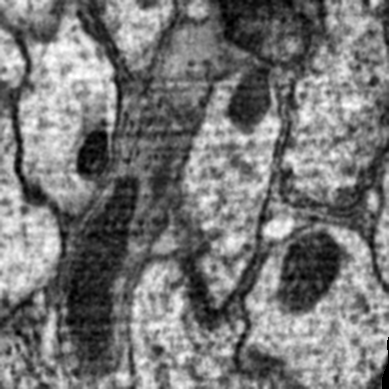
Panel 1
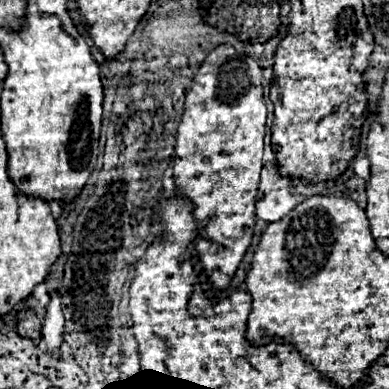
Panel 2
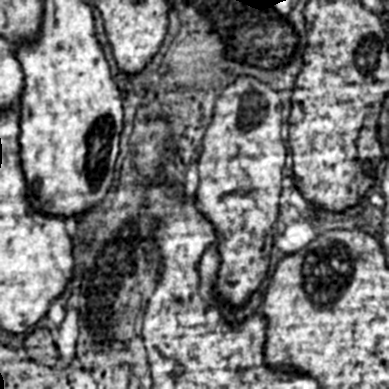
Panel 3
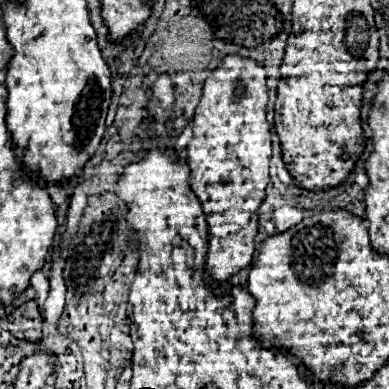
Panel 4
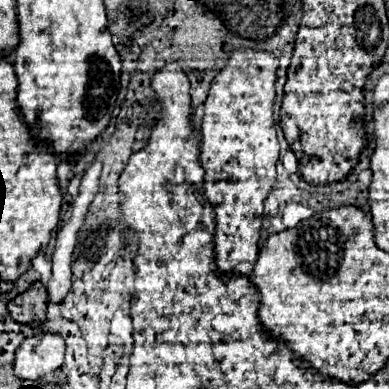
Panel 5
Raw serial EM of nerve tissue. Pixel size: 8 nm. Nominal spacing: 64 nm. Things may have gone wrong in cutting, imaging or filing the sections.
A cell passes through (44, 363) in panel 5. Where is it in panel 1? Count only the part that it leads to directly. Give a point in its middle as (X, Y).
(27, 384)

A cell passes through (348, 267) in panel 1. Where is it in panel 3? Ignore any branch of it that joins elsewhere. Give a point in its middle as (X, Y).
(334, 311)

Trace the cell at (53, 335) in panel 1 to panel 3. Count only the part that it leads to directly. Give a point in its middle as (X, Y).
(69, 332)

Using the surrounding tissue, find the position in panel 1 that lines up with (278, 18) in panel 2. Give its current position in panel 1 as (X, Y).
(301, 38)

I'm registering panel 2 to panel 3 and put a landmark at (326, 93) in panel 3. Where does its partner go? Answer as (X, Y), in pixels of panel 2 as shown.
(304, 56)

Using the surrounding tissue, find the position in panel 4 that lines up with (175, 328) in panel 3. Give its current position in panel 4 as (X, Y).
(160, 310)

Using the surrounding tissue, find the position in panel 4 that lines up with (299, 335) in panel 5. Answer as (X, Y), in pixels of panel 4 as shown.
(297, 335)

